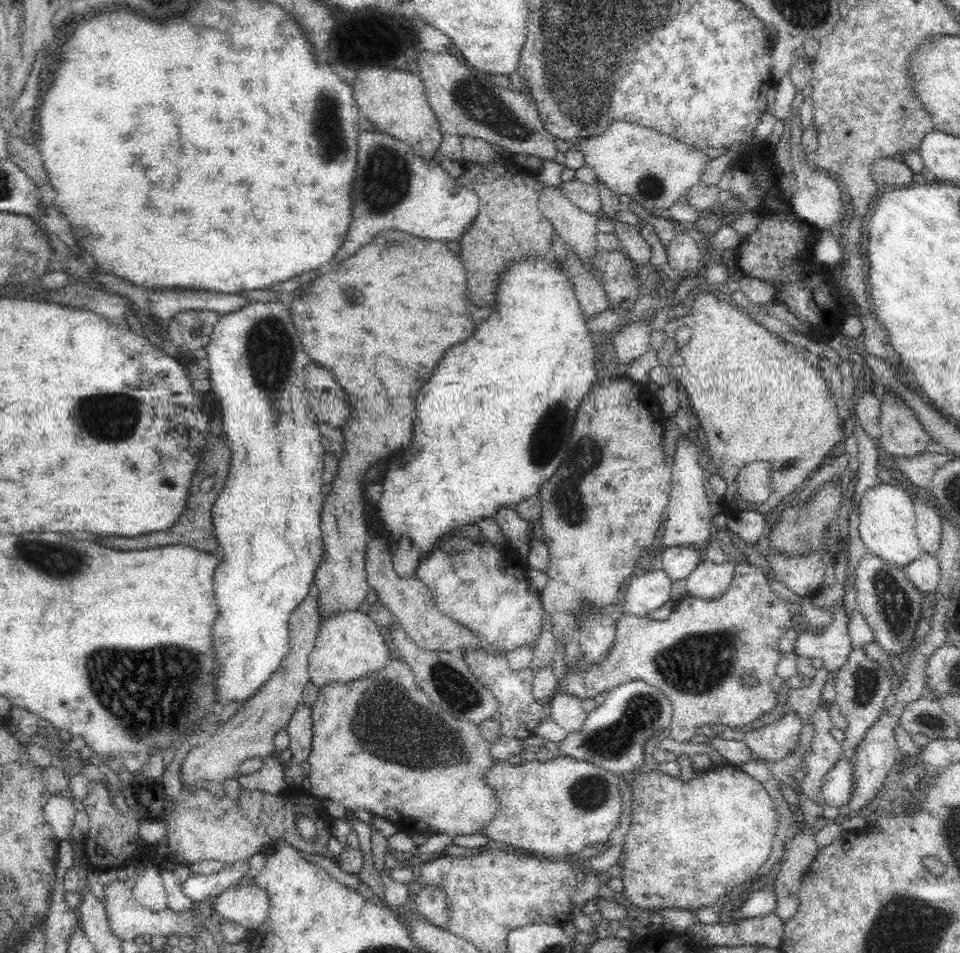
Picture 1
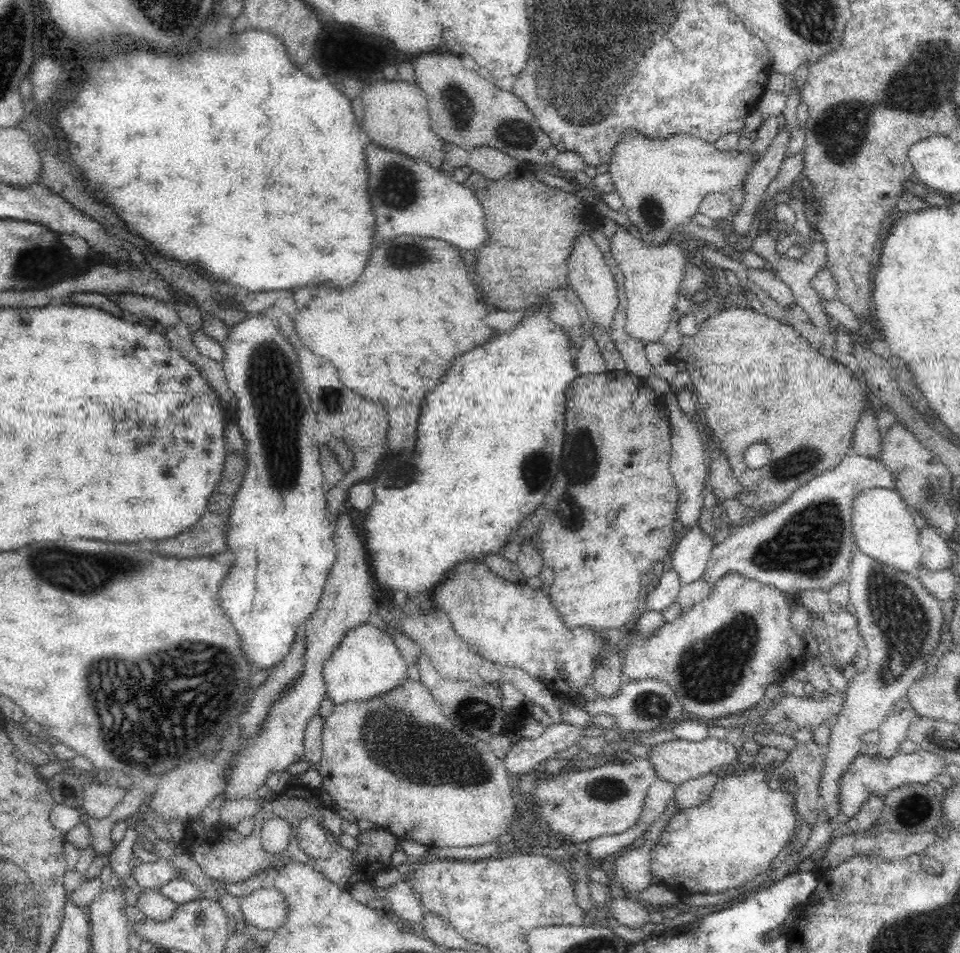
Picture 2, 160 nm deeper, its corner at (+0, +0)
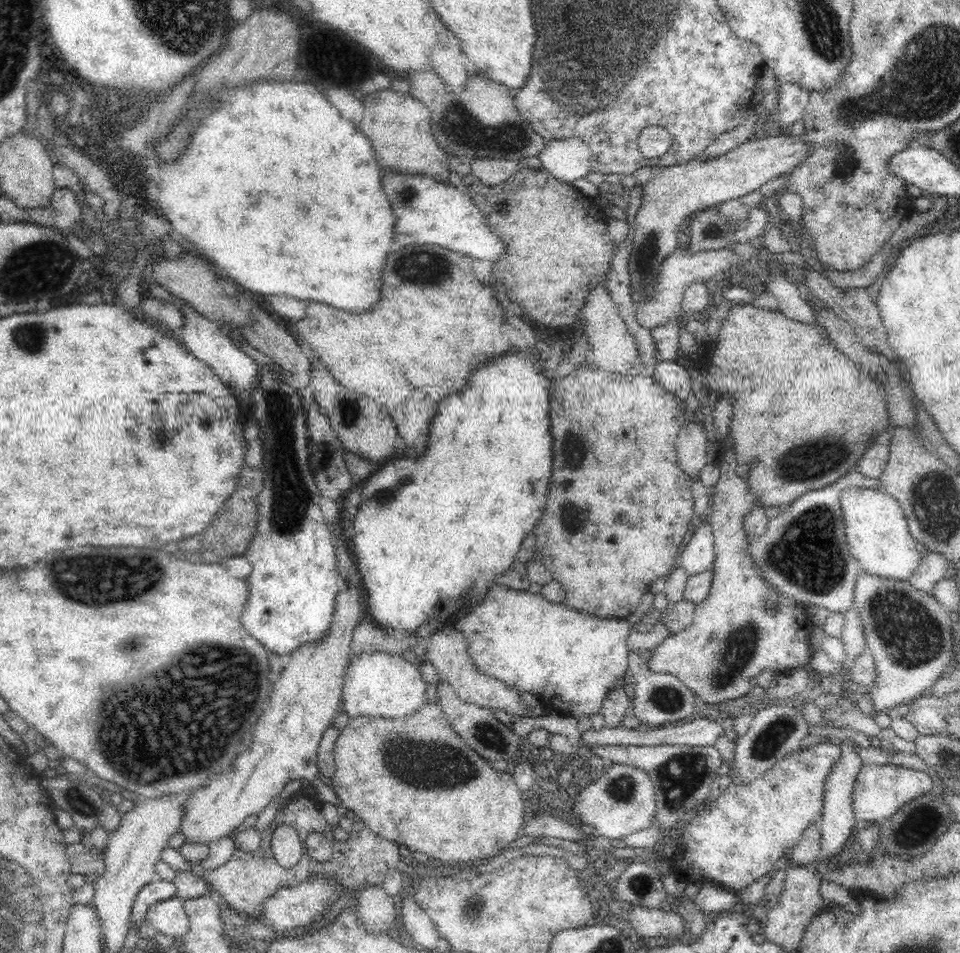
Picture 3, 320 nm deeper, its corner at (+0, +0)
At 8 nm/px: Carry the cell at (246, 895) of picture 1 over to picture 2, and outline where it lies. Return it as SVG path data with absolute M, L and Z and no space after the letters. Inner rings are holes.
M276 888L256 889L239 900L242 914L250 925L262 930L275 929L287 921L289 904L286 897Z

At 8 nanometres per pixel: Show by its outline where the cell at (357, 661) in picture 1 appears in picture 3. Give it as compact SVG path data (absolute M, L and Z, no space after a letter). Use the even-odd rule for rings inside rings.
M401 652L362 653L352 662L343 680L343 707L350 718L386 717L402 719L417 713L428 701L427 682L422 678L419 668L404 659Z

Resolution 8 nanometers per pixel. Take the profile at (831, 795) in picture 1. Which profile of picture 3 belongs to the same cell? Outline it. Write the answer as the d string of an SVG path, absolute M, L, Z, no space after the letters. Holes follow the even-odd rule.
M861 765L853 793L855 818L864 822L878 823L894 816L906 803L934 790L932 775L892 765Z

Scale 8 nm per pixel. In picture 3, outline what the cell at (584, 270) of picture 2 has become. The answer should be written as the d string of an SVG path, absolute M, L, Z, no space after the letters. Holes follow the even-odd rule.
M604 285L594 287L587 296L584 309L580 314L583 318L581 328L584 336L588 337L588 345L594 354L592 363L602 370L622 375L640 375L644 373L634 337L629 334L623 318L616 309L616 303L608 295Z

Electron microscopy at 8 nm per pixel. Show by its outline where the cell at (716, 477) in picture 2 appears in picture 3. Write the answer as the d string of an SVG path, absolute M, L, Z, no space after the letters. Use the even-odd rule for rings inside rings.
M730 436L722 441L722 448L724 448L724 457L718 462L722 474L718 484L713 487L712 506L706 517L708 524L712 526L715 548L713 576L708 596L696 607L694 618L687 628L680 634L669 635L658 648L653 650L649 662L652 672L675 676L696 696L705 700L709 707L713 703L734 700L747 694L753 687L750 680L760 670L771 668L781 673L797 668L802 669L808 666L810 658L813 657L809 637L814 630L814 623L806 607L774 588L754 565L754 559L747 548L750 538L745 531L744 520L755 507L762 506L762 503L752 493L747 483L747 475L739 476L734 473L734 467L738 464Z

